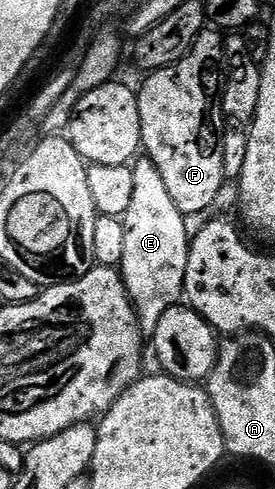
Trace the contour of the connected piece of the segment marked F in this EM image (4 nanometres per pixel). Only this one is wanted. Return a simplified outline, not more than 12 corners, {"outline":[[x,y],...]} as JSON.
{"outline":[[219,31],[138,88],[143,155],[184,216],[226,182]]}

